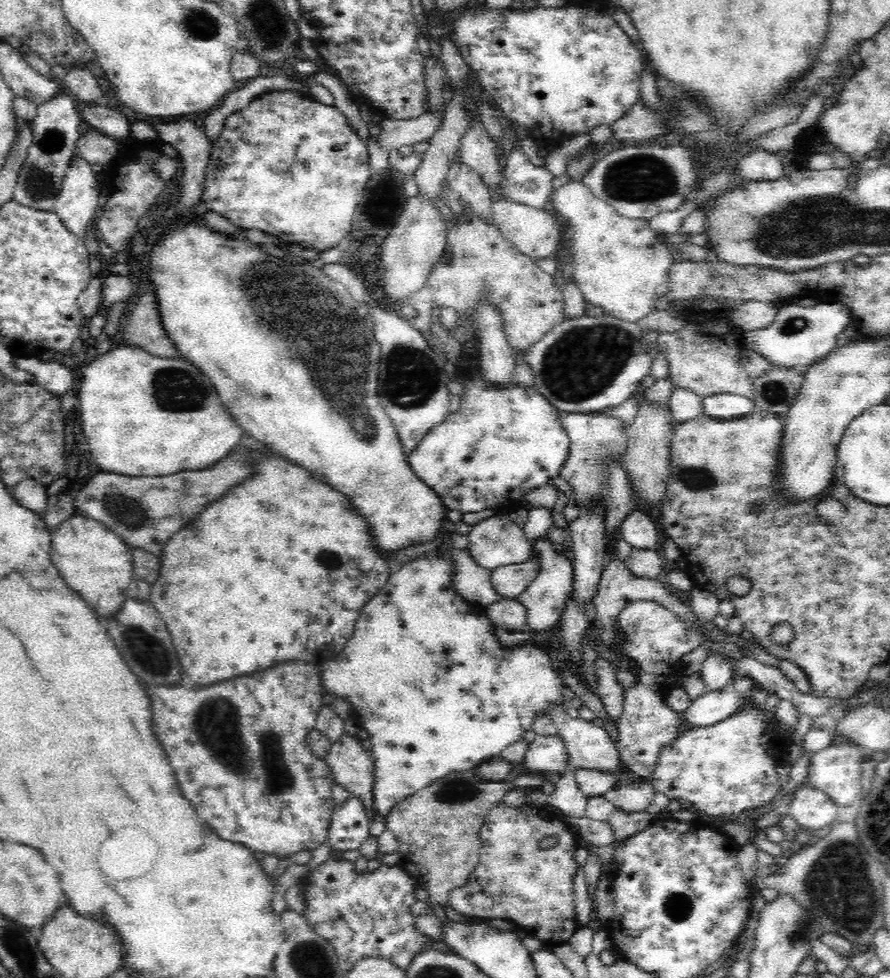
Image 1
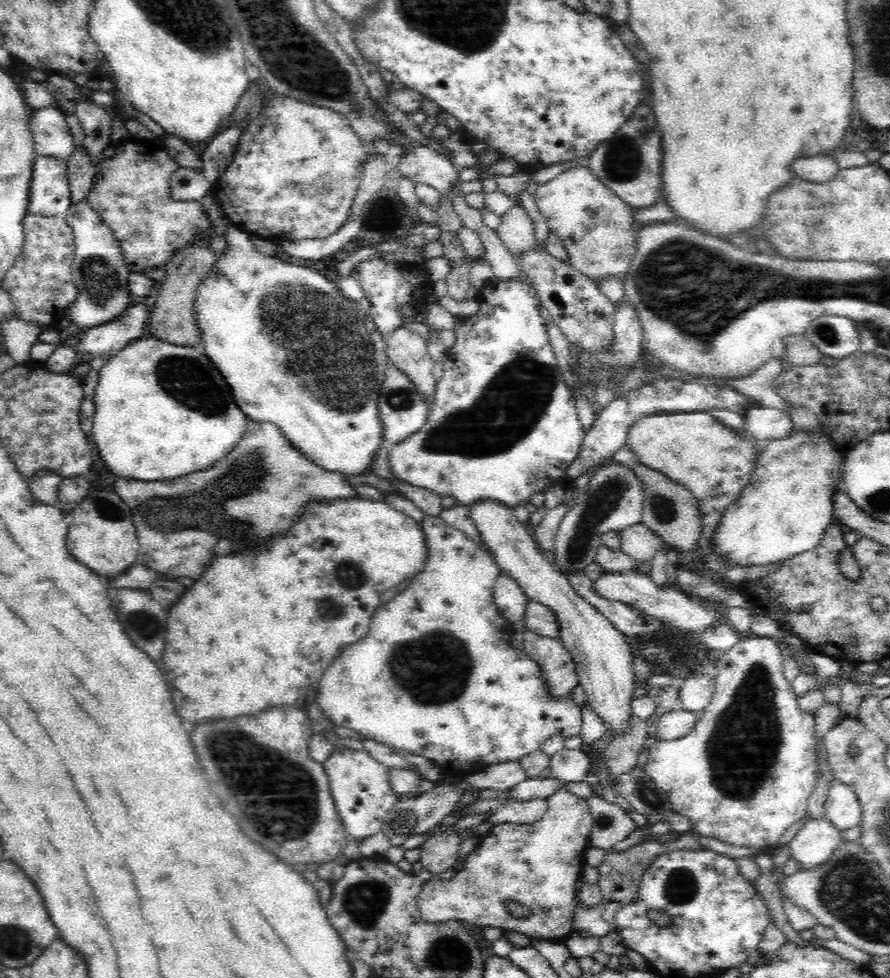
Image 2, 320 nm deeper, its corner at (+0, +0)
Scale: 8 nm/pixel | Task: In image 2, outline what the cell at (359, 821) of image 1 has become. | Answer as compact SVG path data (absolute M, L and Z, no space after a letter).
M344 746L334 748L332 754L323 762L323 767L328 775L331 793L346 832L358 841L368 838L368 836L372 836L373 834L378 834L383 829L384 820L388 816L388 812L400 800L400 794L397 794L392 789L392 783L390 783L390 777L388 777L390 767L384 766L382 762L374 759L364 748L361 750L352 750Z

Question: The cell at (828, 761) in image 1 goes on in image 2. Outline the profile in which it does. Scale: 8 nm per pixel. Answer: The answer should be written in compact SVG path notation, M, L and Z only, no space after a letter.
M832 780L826 798L826 816L838 830L848 830L861 823L862 809L856 793L843 782Z

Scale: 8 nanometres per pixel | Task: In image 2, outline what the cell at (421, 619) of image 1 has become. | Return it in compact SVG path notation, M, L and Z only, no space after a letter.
M426 515L420 523L426 545L428 545L429 558L421 574L412 578L407 585L400 588L400 593L393 599L382 602L376 609L370 622L368 635L358 642L346 646L342 654L332 662L323 672L316 702L326 716L330 727L350 728L360 733L365 739L372 739L387 744L392 749L424 756L440 765L444 774L449 772L475 772L478 768L498 762L519 761L522 756L530 754L541 747L541 744L551 736L560 735L564 738L579 736L582 728L582 709L574 703L572 695L566 694L564 699L554 699L550 694L550 687L545 681L543 672L534 660L518 649L510 647L512 630L510 622L505 619L493 599L494 584L502 574L501 569L488 550L476 544L464 531L458 530L444 522L439 516Z

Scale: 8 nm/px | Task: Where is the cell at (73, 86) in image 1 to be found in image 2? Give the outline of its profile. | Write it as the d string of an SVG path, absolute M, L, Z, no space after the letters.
M92 99L75 103L75 115L80 119L84 134L79 144L90 156L99 160L104 148L113 143L112 117L106 112L106 106L97 104Z

